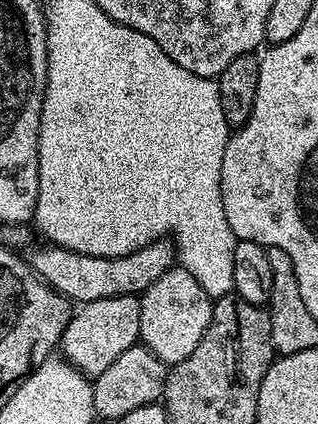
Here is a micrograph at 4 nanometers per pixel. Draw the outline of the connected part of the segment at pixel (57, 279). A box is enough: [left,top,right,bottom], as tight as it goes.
[28,239,175,303]

